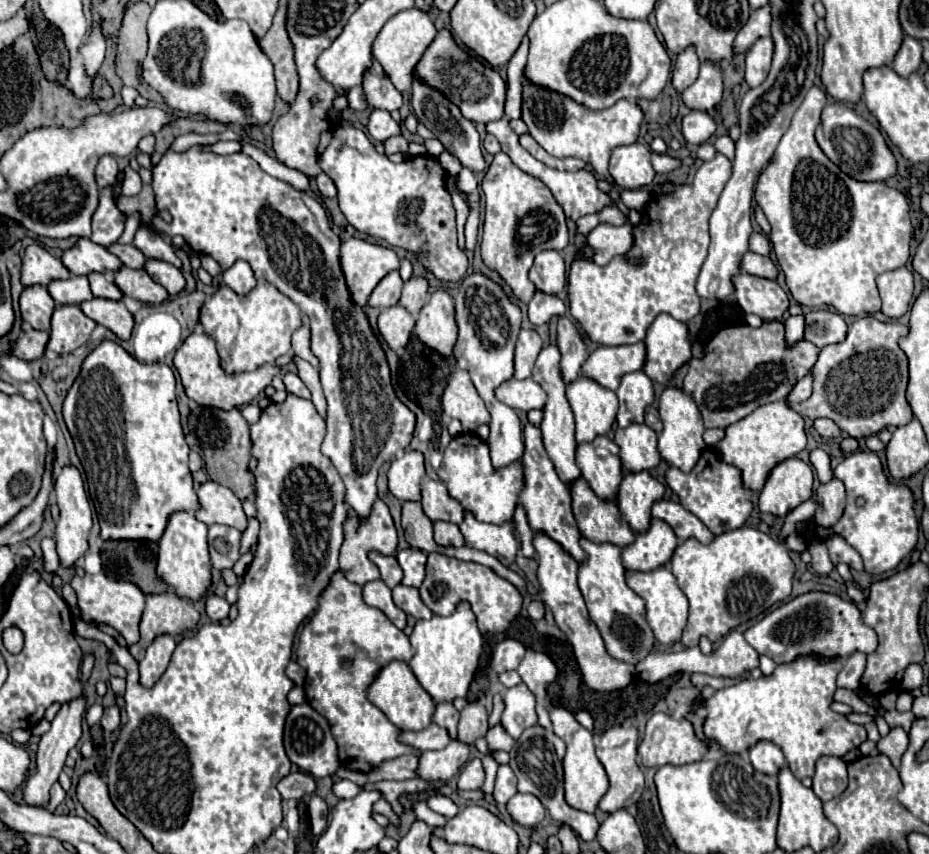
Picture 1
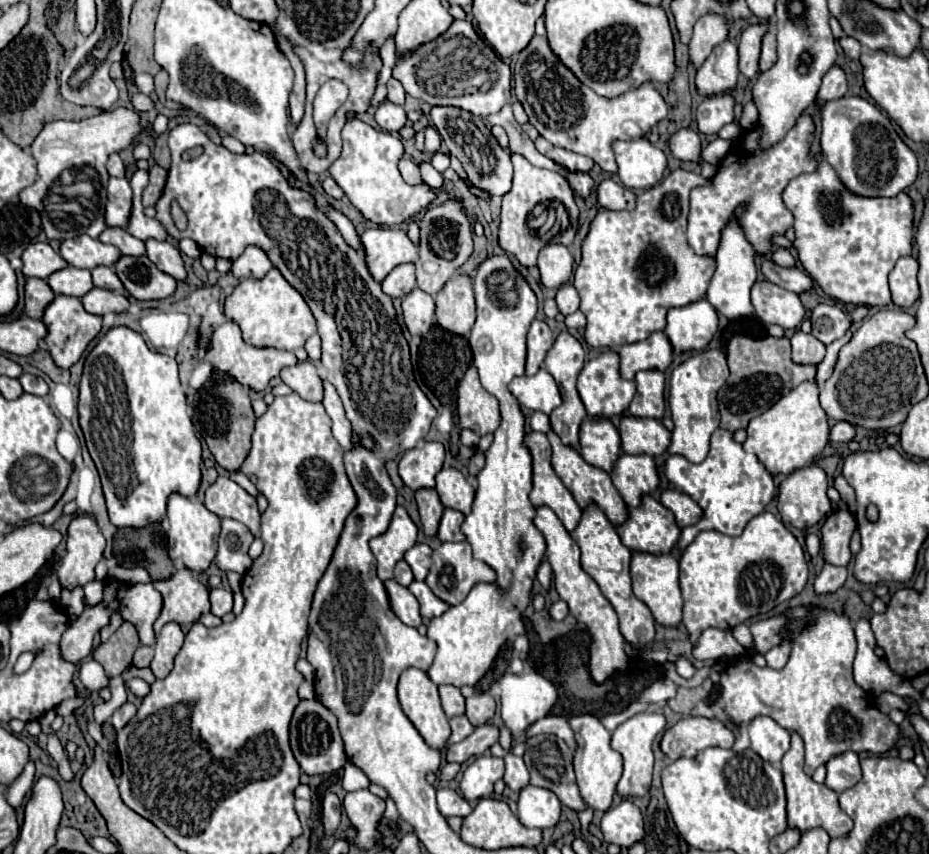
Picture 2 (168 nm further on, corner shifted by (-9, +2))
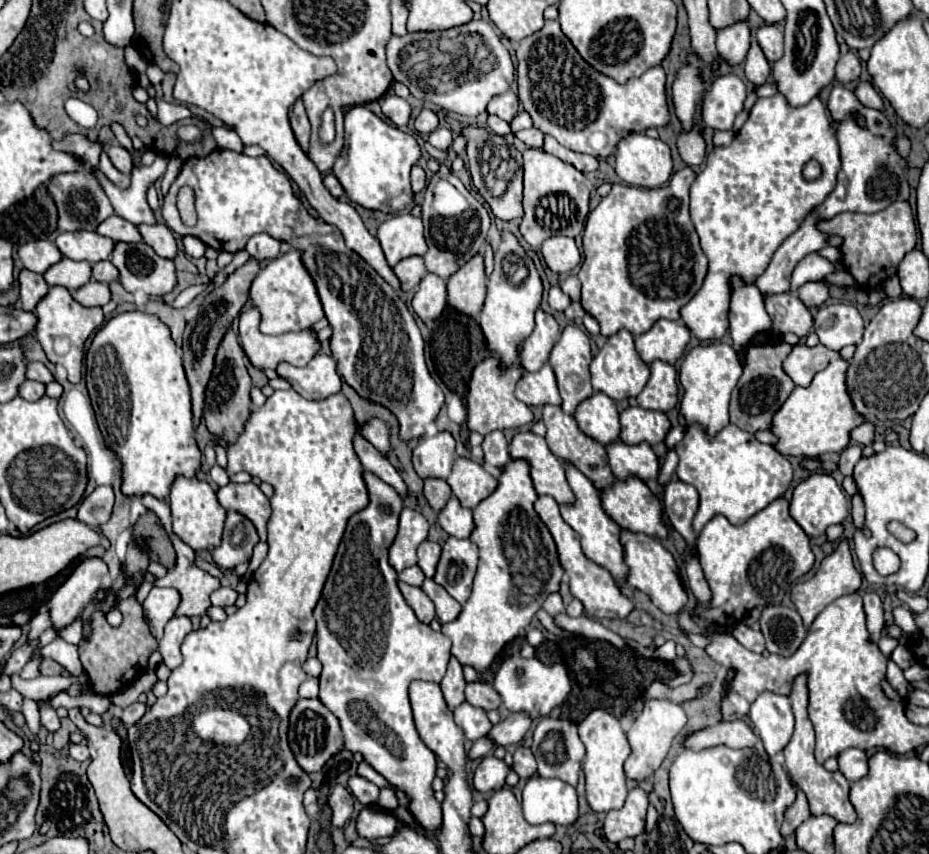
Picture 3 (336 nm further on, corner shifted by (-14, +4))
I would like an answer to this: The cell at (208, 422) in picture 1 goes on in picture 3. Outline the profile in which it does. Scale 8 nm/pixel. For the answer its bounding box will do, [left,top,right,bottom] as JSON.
[204,329,250,443]

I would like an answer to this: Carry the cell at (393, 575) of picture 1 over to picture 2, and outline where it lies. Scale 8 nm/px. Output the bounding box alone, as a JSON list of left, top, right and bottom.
[395,559,413,587]

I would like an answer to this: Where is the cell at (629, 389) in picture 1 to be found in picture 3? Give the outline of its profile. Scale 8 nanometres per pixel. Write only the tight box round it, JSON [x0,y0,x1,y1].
[636,359,678,411]

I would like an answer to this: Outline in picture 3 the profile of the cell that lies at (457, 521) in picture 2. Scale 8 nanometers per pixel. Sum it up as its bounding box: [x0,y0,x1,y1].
[440,497,474,539]

